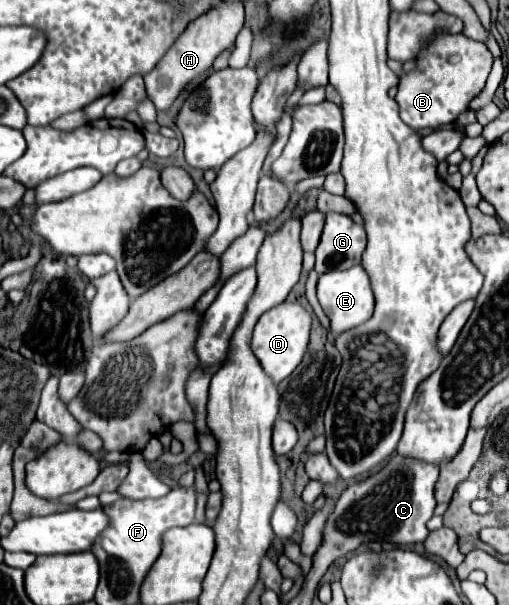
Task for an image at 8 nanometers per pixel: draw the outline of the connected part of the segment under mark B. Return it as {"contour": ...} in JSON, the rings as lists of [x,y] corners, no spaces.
{"contour":[[[458,33],[458,35],[438,35],[428,45],[428,49],[424,49],[418,55],[418,67],[400,77],[400,85],[398,85],[398,93],[396,93],[396,103],[400,107],[400,119],[416,131],[438,129],[438,127],[450,125],[462,111],[468,109],[470,101],[484,91],[490,69],[492,69],[492,53],[486,49],[484,43],[472,41],[472,39],[464,37],[462,33]]]}

